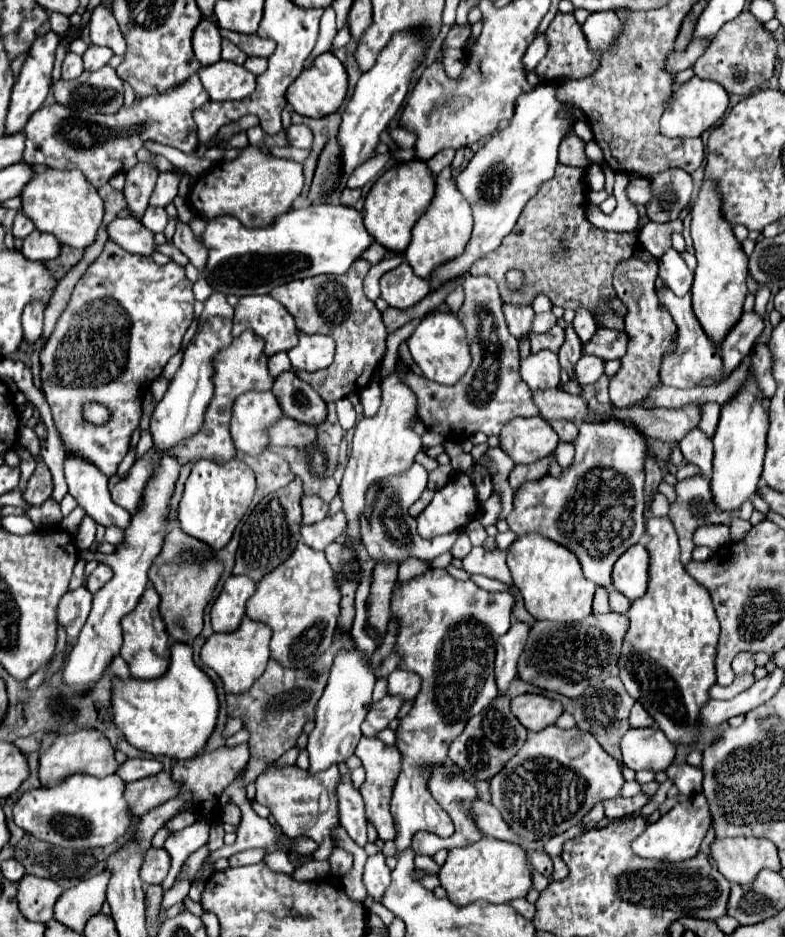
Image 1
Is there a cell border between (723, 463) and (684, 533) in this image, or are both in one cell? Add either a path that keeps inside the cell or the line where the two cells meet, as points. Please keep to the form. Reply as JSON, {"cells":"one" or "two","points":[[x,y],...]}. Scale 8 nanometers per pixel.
{"cells":"two","points":[[710,480],[712,499],[714,505],[716,505],[716,507],[718,508],[718,511],[730,512],[731,514],[733,514]]}

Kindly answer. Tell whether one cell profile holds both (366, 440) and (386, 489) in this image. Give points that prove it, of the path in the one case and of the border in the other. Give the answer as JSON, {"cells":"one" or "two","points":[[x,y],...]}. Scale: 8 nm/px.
{"cells":"two","points":[[371,512],[371,508],[365,506],[367,490],[373,484],[378,484],[382,479],[388,478],[390,475],[400,474],[408,469]]}

